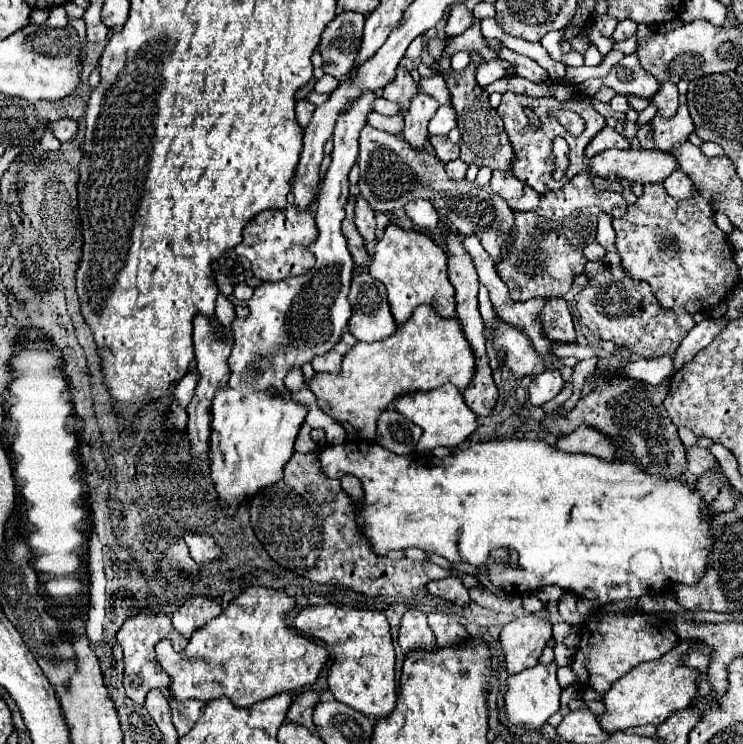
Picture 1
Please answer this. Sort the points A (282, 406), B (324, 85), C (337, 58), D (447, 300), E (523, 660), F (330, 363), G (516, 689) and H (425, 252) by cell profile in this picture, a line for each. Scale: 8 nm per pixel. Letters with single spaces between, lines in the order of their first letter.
A
B
C
D H
E
F
G

